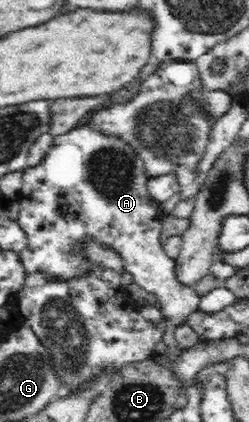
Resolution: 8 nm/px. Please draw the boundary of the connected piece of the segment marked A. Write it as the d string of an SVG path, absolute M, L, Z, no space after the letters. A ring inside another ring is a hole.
M86 124L56 136L46 157L37 166L28 167L23 172L23 184L18 192L21 209L17 221L28 236L28 247L20 253L20 258L28 274L44 272L56 278L80 278L91 266L86 258L75 256L75 244L90 236L98 238L104 246L110 246L123 258L124 268L132 274L134 283L156 297L155 306L160 310L164 321L161 341L168 347L165 359L173 364L180 361L184 353L184 349L176 342L174 330L184 324L191 313L200 310L201 297L196 295L194 289L183 286L176 280L174 260L166 255L160 242L161 203L150 195L149 179L145 161L125 139L117 135L106 135Z

